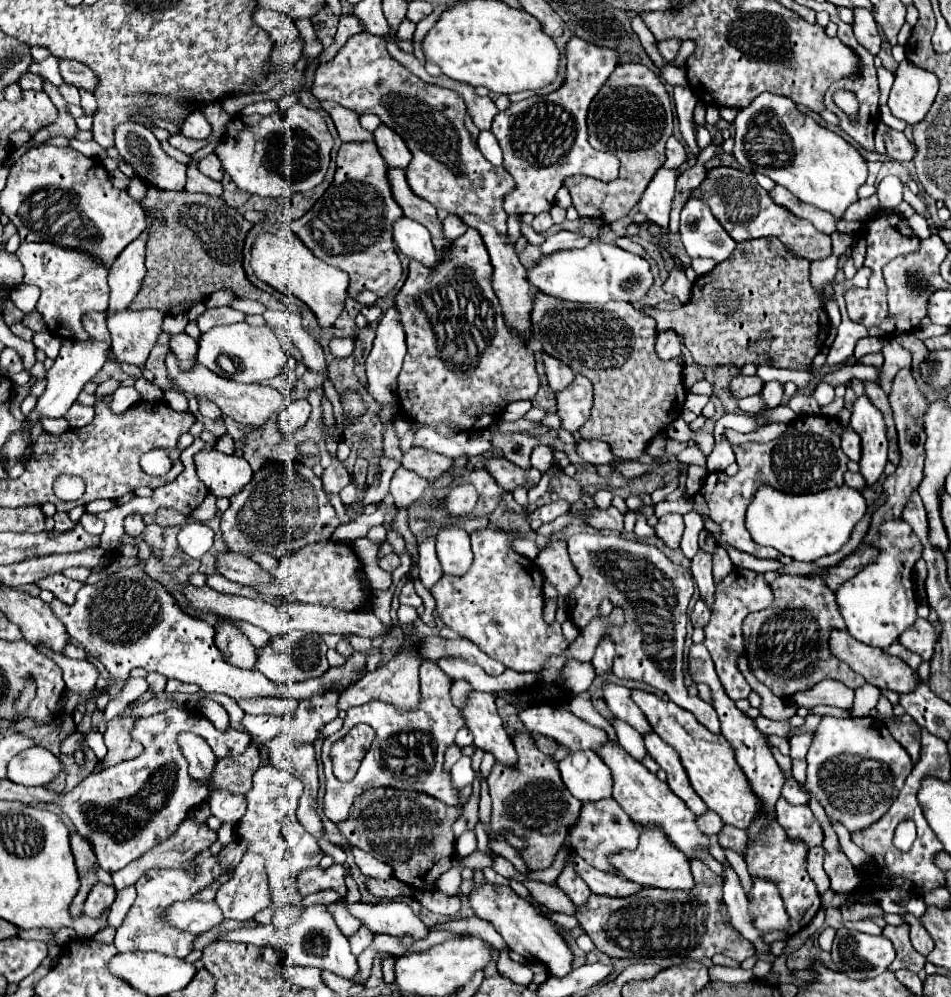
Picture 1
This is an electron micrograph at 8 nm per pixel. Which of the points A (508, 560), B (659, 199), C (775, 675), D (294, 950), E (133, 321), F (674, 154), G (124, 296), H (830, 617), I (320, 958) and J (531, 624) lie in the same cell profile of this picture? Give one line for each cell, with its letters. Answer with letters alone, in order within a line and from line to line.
A J
B
C H
D I
E
F
G

